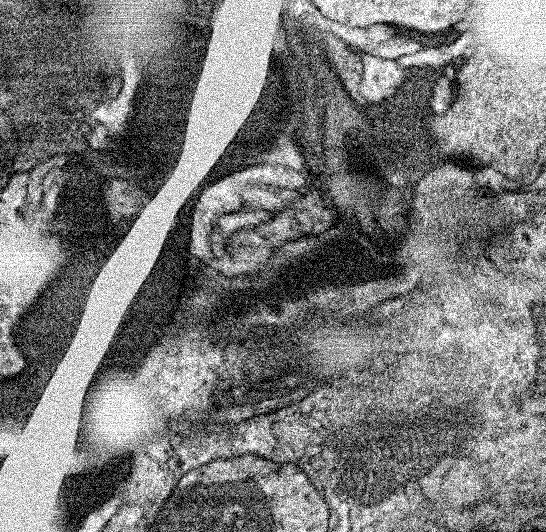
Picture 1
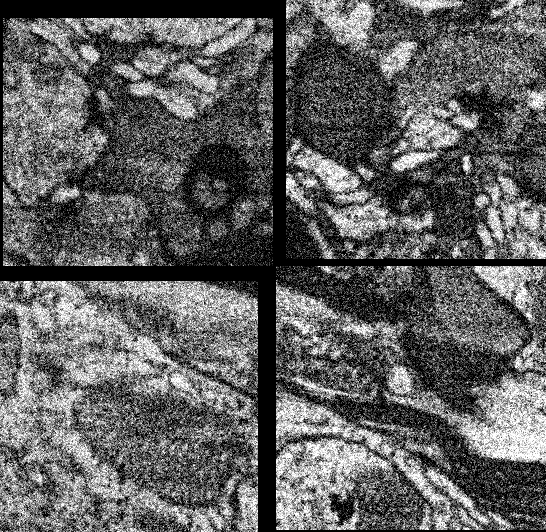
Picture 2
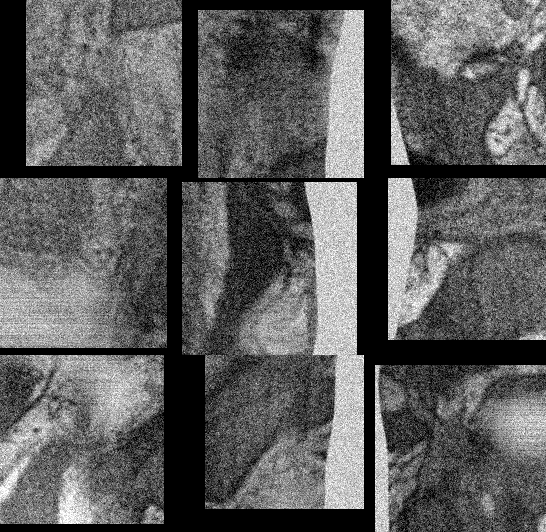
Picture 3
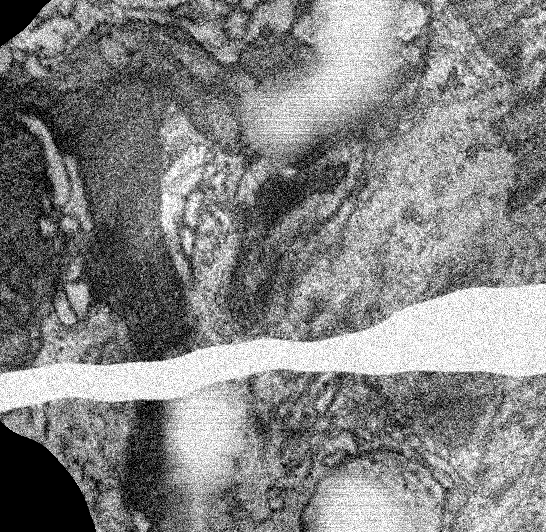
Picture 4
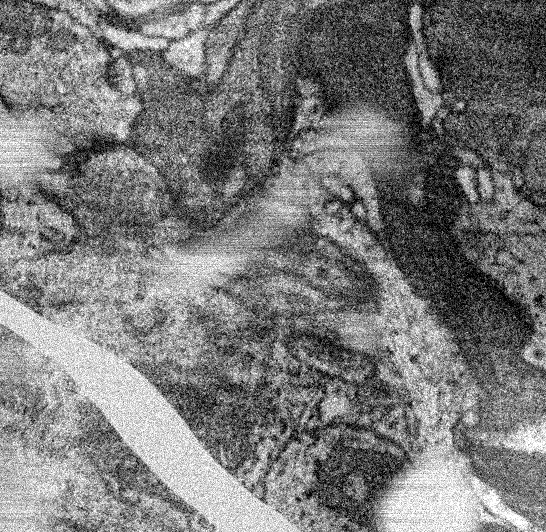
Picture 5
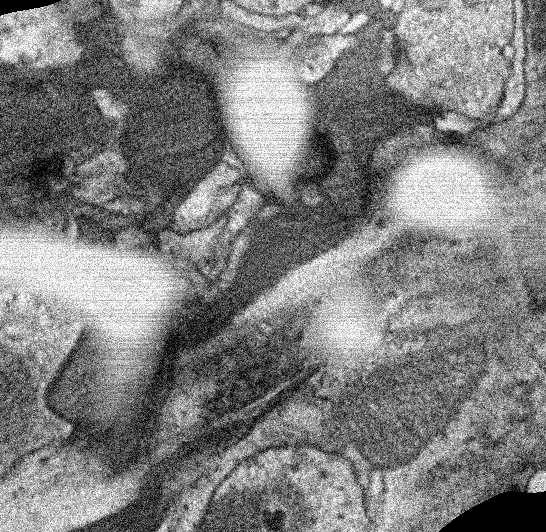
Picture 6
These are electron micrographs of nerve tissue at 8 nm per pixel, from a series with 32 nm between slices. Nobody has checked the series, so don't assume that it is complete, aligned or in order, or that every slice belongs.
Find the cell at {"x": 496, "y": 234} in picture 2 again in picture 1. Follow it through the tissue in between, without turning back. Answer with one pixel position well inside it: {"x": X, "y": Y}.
{"x": 34, "y": 194}

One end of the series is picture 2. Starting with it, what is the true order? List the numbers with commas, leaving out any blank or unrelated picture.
2, 6, 3, 1, 5, 4

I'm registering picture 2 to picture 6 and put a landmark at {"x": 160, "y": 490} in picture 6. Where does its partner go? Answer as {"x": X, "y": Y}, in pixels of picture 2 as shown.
{"x": 445, "y": 448}

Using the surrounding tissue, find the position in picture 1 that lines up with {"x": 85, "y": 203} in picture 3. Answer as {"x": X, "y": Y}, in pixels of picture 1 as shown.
{"x": 377, "y": 414}

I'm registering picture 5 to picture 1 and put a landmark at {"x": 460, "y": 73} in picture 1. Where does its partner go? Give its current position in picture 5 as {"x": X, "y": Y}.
{"x": 104, "y": 56}

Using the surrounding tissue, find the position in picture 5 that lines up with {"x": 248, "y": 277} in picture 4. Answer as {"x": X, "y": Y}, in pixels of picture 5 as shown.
{"x": 328, "y": 260}

